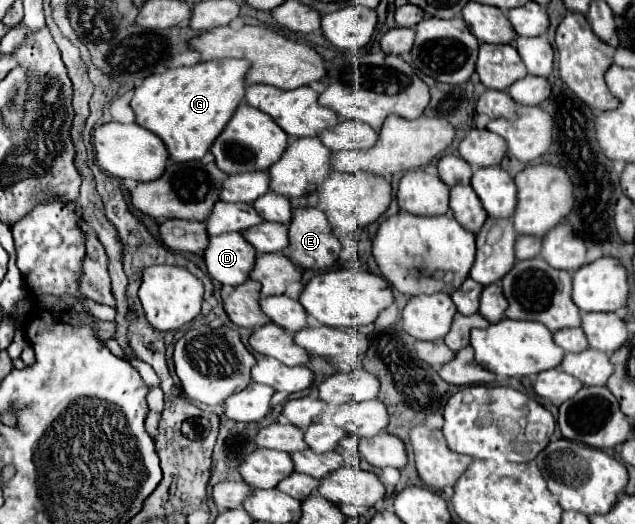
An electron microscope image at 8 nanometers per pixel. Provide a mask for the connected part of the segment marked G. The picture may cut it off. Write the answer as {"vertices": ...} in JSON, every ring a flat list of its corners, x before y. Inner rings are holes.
{"vertices":[[217,59,217,61,197,63,191,67,167,69,165,73,151,75,133,93,131,109,135,111,135,117,137,117,135,123,149,129,157,137,161,137,161,141,165,143,165,147,169,151,169,157,175,163,201,159,209,151,209,147,213,145,217,135,223,131,223,127,231,119,237,105,243,101,243,95,245,95,243,77,247,73,247,67,249,67,249,63,243,59,241,61,239,59]]}

